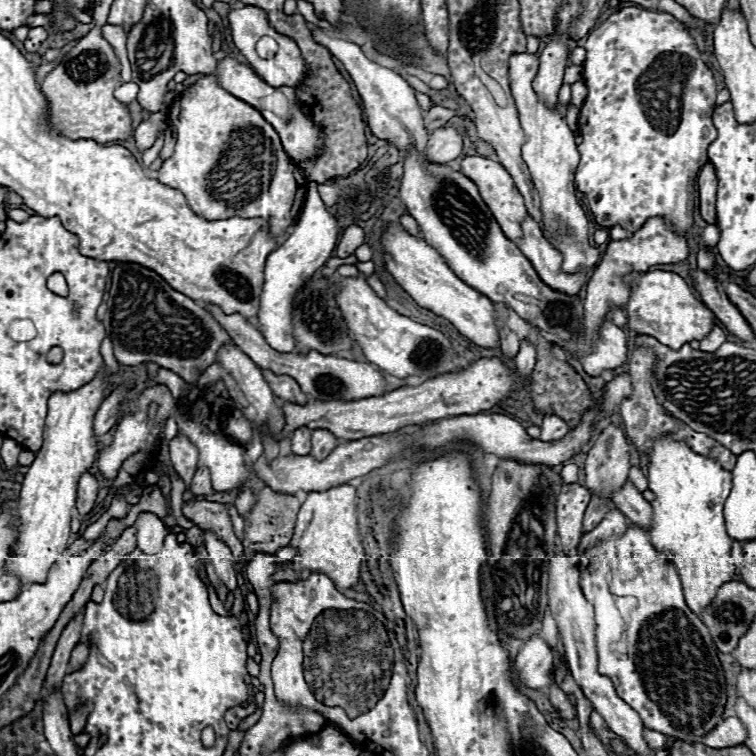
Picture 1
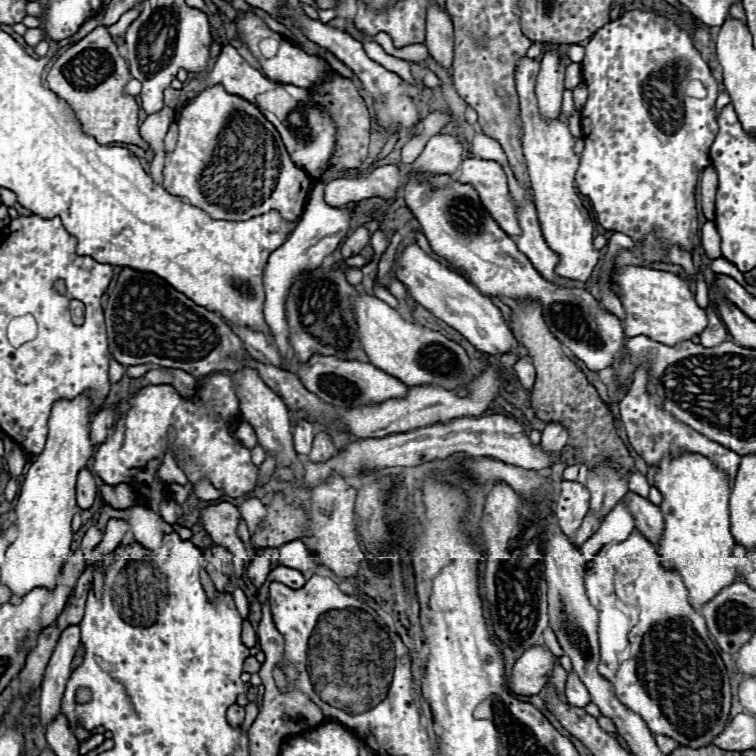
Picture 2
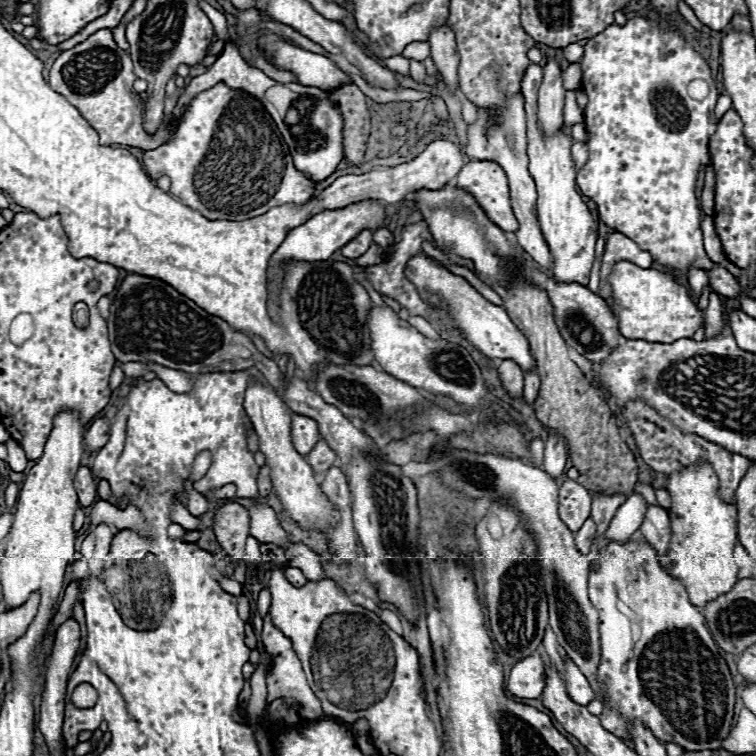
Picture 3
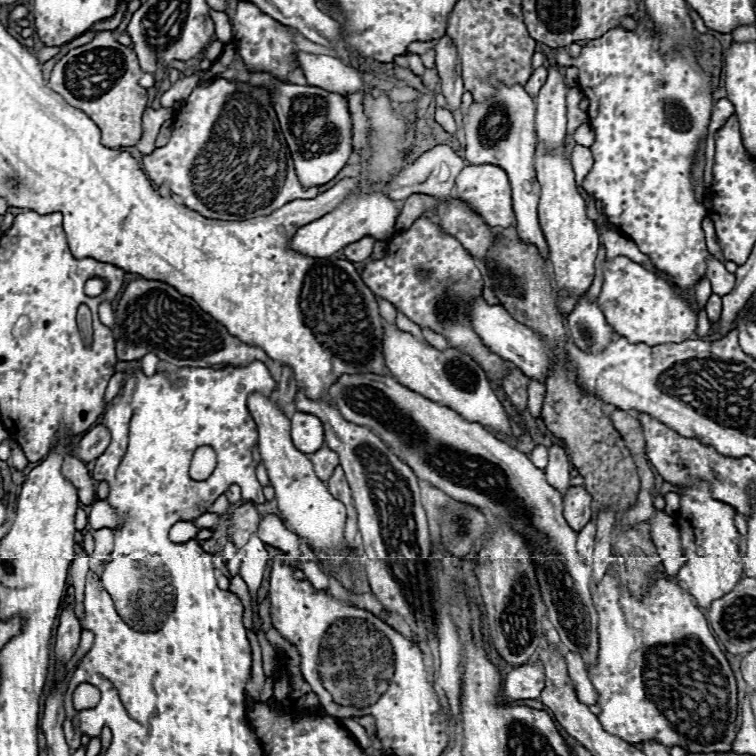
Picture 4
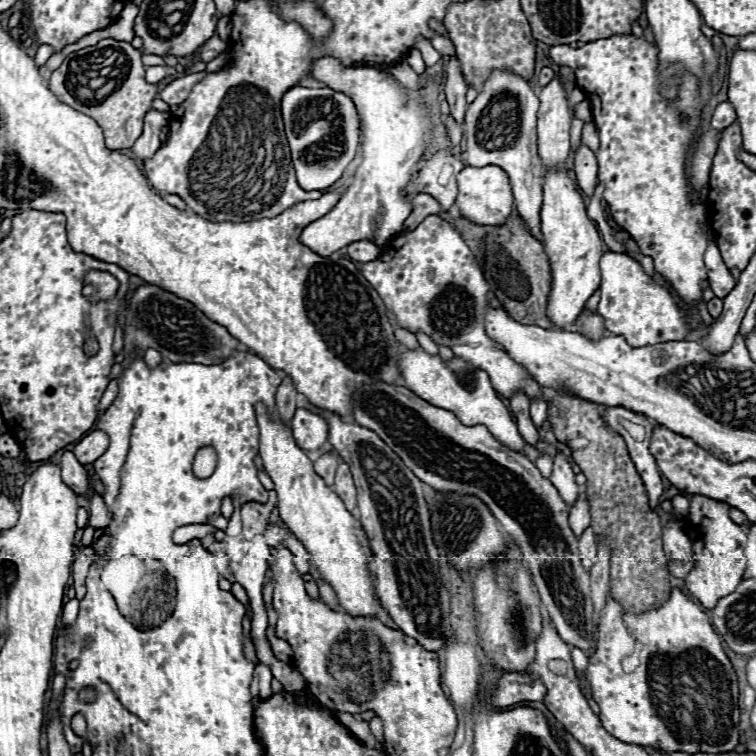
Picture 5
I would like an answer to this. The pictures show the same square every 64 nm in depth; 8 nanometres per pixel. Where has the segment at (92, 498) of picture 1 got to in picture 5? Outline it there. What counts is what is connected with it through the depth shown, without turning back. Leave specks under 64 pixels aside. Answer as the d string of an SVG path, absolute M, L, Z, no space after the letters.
M64 452L64 456L60 458L60 466L62 466L62 480L80 496L90 496L92 488L90 488L90 480L88 480L88 472L86 468L76 460L76 456L72 452Z

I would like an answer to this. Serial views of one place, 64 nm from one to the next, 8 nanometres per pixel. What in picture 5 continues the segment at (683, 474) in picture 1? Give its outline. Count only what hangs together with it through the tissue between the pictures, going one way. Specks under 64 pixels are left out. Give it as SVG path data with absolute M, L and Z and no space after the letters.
M702 494L690 496L690 508L688 508L688 520L684 520L686 534L692 544L692 554L694 554L694 568L686 574L684 584L690 594L694 594L700 604L708 610L714 608L714 604L732 594L736 586L744 578L744 544L746 544L746 534L742 532L740 526L736 526L730 520L730 506L718 500L712 500Z

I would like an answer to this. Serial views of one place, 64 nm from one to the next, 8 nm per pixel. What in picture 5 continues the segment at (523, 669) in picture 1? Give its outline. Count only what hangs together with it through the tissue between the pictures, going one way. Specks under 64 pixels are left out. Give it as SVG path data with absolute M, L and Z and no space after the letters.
M506 672L500 682L498 688L494 692L494 698L490 700L490 704L494 704L496 708L506 708L510 704L522 702L522 700L532 700L538 702L542 700L546 694L546 686L542 684L542 680L530 672Z

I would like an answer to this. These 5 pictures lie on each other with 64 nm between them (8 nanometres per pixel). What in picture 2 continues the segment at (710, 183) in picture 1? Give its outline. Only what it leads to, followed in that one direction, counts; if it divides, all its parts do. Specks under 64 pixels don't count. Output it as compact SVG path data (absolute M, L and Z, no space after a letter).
M706 166L700 178L700 198L702 198L702 214L706 220L714 220L714 200L718 190L718 178L716 170L712 166Z

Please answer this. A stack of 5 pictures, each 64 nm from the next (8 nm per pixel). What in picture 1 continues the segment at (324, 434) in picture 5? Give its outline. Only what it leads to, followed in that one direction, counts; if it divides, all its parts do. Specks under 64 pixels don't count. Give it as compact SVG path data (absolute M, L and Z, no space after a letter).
M302 426L298 428L294 434L292 434L292 454L310 454L310 436L312 436L312 430Z

